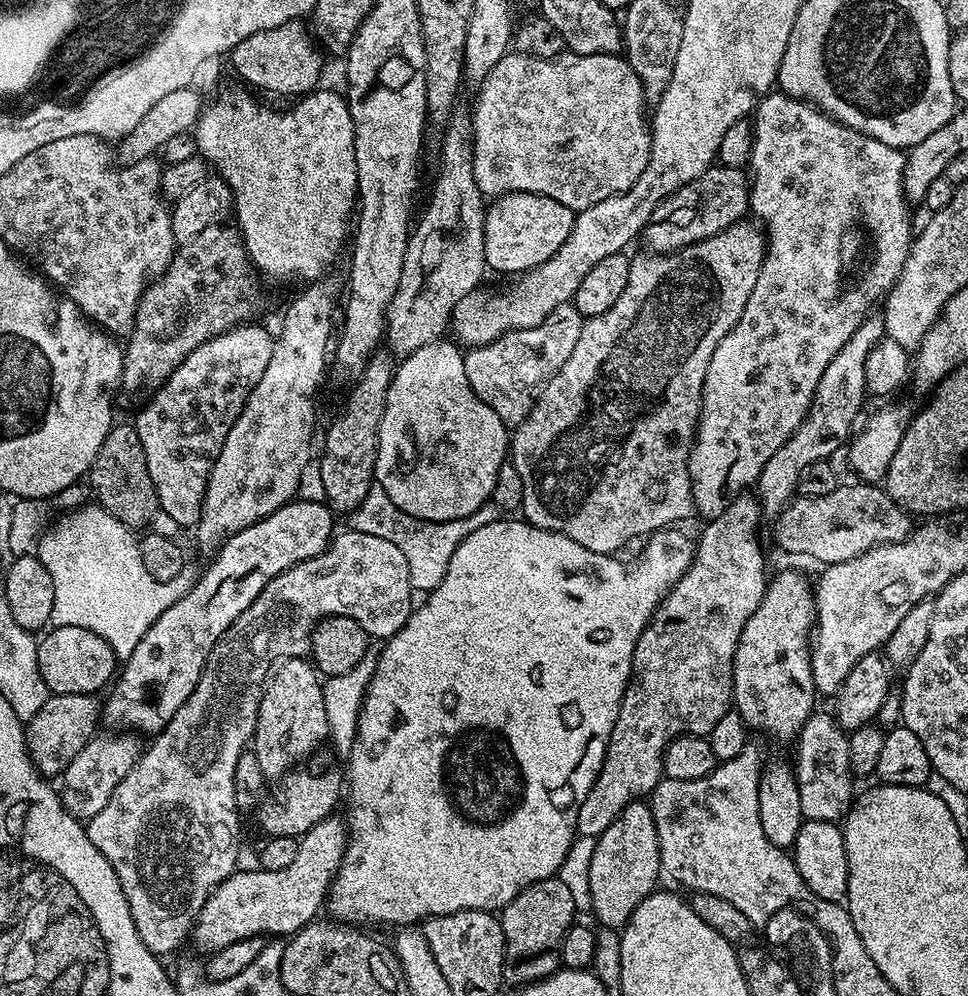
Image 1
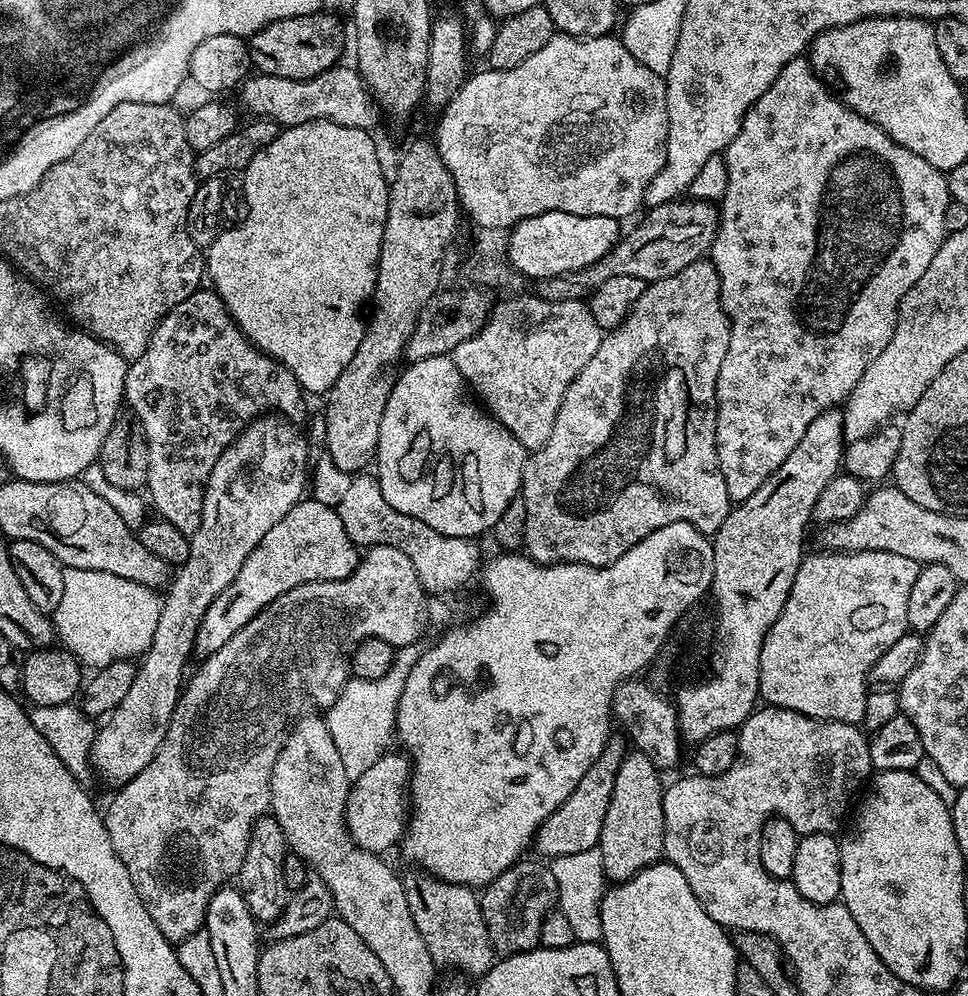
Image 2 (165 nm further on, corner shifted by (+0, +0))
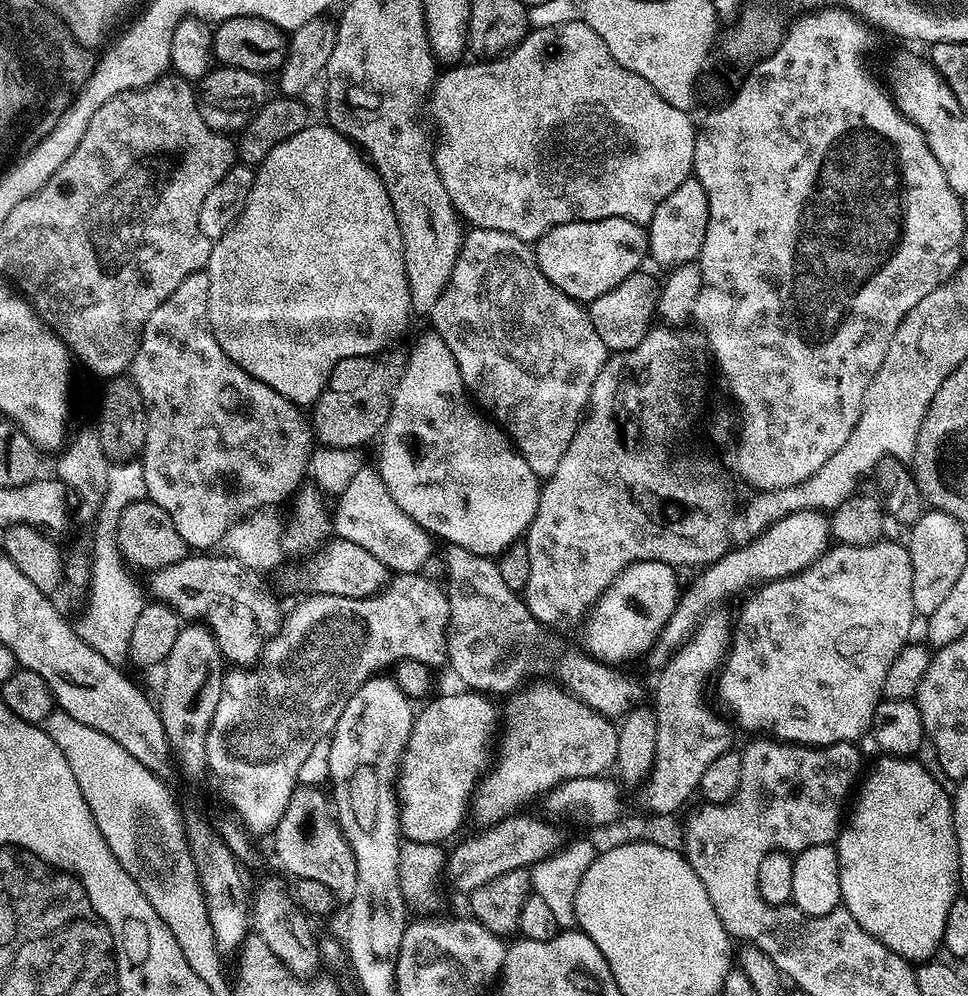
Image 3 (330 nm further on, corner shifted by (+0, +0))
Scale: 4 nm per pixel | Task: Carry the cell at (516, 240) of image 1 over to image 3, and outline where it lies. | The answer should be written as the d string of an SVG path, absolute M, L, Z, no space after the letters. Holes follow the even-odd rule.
M602 218L601 220L579 220L562 226L554 226L545 236L535 241L536 261L546 274L546 278L558 290L562 290L572 300L591 302L606 290L614 290L618 282L622 282L630 274L641 267L640 264L648 256L648 234L641 225L630 222L626 218Z

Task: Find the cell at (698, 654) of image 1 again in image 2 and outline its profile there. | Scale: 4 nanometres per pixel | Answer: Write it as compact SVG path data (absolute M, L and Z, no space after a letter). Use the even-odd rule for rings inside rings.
M613 735L609 739L590 770L582 774L582 782L574 786L570 798L566 798L566 802L562 802L562 806L558 806L558 810L554 810L554 814L550 814L550 818L542 822L534 841L534 848L541 852L541 857L582 854L582 850L590 850L599 845L602 822L606 822L606 810L610 806L610 796L614 794L614 778L618 778L618 766L622 766L626 755L626 740L623 735L620 736Z

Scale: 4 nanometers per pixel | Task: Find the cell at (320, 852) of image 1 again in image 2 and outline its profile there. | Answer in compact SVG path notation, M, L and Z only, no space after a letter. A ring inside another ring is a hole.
M385 754L361 777L353 779L348 789L348 801L344 811L344 822L356 847L388 854L392 847L401 843L406 831L406 817L410 808L406 803L406 793L410 788L410 760L407 755Z

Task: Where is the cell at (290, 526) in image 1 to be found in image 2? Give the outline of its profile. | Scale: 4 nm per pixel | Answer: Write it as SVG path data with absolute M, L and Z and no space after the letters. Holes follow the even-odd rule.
M313 498L301 500L288 511L282 522L278 522L278 526L270 526L266 538L262 538L242 562L242 570L238 570L234 582L210 602L196 631L195 655L206 658L226 646L250 618L270 606L274 598L286 594L286 590L315 580L341 580L355 570L357 563L357 545L349 540L346 526L342 526L342 518L335 507L323 505Z

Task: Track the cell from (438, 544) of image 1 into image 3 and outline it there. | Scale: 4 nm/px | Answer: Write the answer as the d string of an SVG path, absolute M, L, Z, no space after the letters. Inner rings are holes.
M363 466L358 470L334 502L336 508L334 504L331 521L335 535L362 546L362 550L370 550L370 554L374 554L374 558L393 573L420 572L423 564L431 558L433 537L396 505L375 467Z

